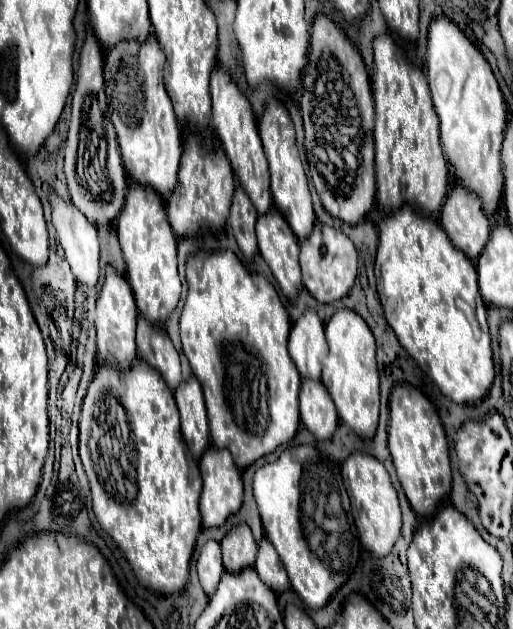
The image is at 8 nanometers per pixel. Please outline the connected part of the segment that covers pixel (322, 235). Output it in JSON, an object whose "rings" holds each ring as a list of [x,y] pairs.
{"rings":[[[316,223],[310,237],[300,241],[300,267],[308,293],[314,295],[320,303],[332,303],[346,297],[352,289],[358,271],[358,253],[352,241],[340,229]]]}

